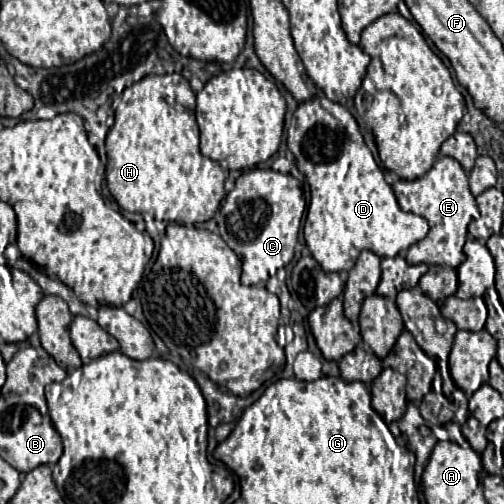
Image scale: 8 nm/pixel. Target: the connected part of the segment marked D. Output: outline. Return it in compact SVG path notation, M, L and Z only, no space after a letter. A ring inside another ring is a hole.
M322 93L306 103L300 103L288 129L288 149L294 153L298 171L304 173L310 185L311 197L304 221L304 239L312 257L322 265L322 269L334 273L350 271L360 251L364 249L376 253L378 257L396 257L406 253L410 245L426 237L426 219L400 209L392 187L384 181L382 169L374 161L370 149L362 139L362 133L358 131L356 119L348 113L346 107L326 99Z

